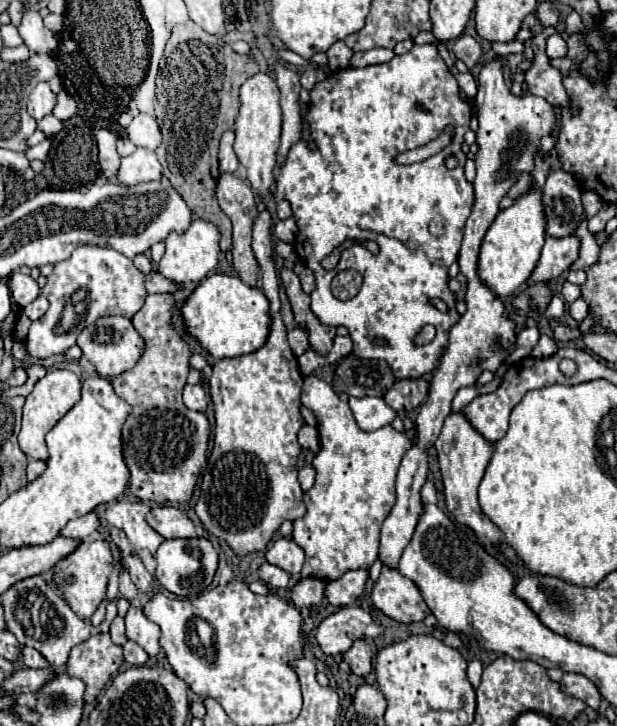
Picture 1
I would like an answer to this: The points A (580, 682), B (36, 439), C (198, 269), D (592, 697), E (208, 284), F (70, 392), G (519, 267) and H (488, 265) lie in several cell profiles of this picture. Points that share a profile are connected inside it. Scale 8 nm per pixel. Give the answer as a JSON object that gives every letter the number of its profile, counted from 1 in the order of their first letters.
{"A":1,"B":2,"C":3,"D":1,"E":4,"F":2,"G":5,"H":5}

